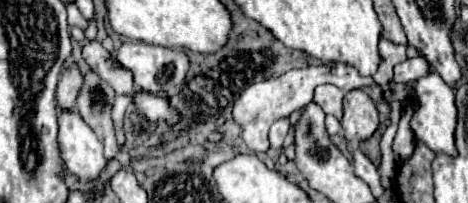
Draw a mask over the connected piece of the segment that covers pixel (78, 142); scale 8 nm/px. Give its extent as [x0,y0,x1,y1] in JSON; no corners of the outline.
[58,111,106,181]

